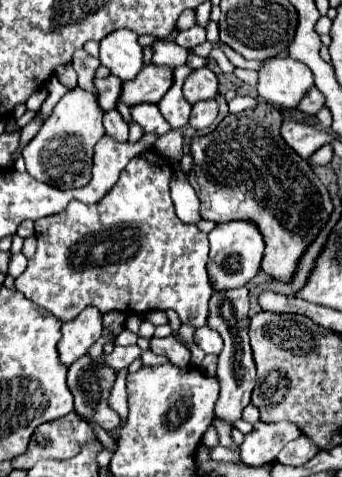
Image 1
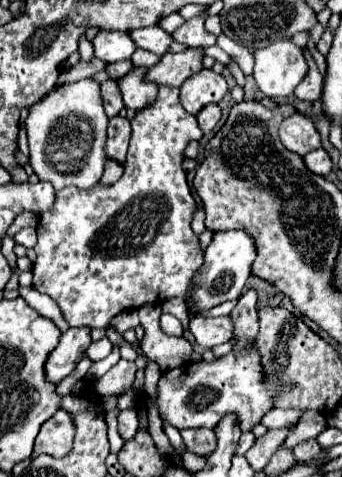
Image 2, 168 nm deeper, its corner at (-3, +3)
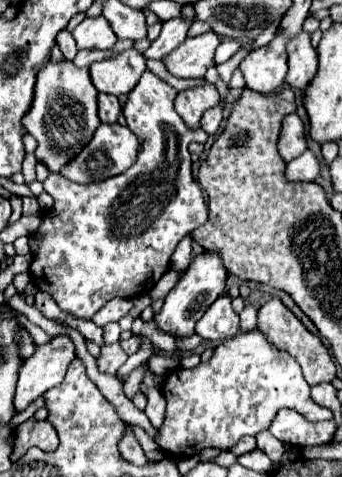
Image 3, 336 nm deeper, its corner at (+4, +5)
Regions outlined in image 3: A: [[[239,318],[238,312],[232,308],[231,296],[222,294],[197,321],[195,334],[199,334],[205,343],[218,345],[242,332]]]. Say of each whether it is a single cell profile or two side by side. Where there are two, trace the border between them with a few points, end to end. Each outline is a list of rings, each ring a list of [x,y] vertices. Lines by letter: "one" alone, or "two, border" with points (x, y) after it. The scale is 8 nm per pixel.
A: one

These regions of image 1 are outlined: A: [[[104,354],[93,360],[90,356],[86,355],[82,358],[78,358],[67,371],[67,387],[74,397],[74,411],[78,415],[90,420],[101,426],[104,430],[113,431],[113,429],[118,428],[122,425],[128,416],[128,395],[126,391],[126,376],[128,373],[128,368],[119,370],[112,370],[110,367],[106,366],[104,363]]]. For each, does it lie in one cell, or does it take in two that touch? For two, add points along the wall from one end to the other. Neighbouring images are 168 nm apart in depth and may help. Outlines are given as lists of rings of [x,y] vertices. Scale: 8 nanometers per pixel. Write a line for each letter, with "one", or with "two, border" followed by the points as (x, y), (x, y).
A: two, border (117, 373), (110, 387), (107, 403), (123, 421)

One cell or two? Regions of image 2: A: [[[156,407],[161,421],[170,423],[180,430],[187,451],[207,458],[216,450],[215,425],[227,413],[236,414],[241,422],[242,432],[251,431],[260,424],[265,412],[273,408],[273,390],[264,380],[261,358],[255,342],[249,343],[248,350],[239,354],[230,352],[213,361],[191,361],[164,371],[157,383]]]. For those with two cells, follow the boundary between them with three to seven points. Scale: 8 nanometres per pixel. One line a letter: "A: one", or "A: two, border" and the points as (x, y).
A: two, border (180, 430), (191, 427), (206, 427), (214, 430)

